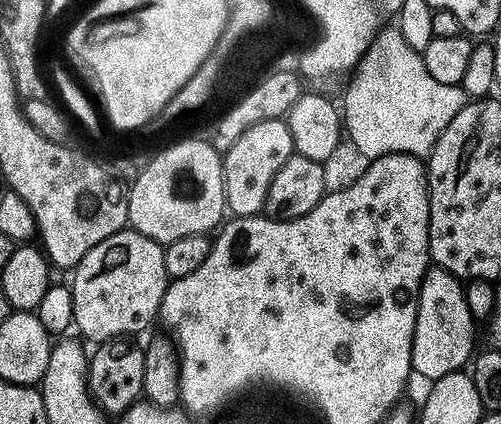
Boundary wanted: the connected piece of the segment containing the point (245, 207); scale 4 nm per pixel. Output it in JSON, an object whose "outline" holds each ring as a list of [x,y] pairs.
{"outline":[[[283,119],[263,120],[243,132],[222,156],[227,211],[233,217],[257,215],[265,207],[270,182],[293,154],[292,135]]]}

